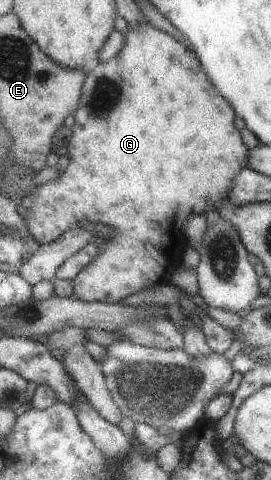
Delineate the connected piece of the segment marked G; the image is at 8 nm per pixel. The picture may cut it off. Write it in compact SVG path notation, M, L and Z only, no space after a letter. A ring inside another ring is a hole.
M145 22L133 28L131 26L127 27L122 51L119 51L119 53L120 55L116 54L109 60L98 62L85 71L77 106L72 113L74 124L70 128L71 135L66 145L69 163L64 171L55 180L49 180L32 188L21 197L19 204L16 206L17 213L21 215L28 227L28 233L34 237L38 244L48 243L69 227L78 226L85 221L104 223L112 229L112 235L106 241L102 238L95 240L99 247L98 255L87 265L84 265L77 275L71 279L73 287L71 296L85 302L97 301L118 304L117 301L124 299L131 293L147 288L152 289L159 285L160 281L168 281L170 275L175 272L176 261L180 261L180 258L176 255L181 253L183 247L187 245L186 240L182 239L180 234L182 229L185 228L186 219L192 217L194 213L204 215L206 209L217 211L220 206L224 206L229 196L232 178L236 175L236 172L244 167L247 158L248 148L240 139L239 130L232 124L235 113L228 102L214 89L211 81L200 67L197 57L186 48L186 45L182 45L180 41L176 41L172 36Z

